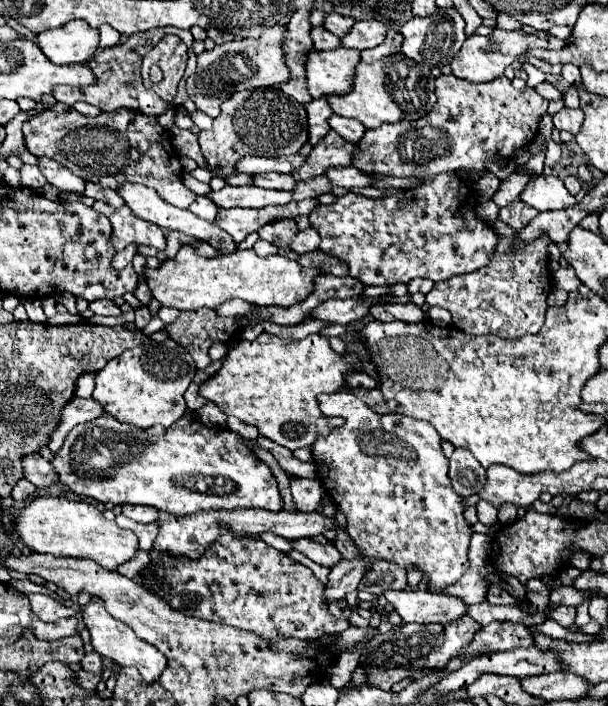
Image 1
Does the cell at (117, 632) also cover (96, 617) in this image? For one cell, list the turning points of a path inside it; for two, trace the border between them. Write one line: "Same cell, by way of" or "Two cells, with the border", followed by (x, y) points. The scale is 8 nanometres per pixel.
Same cell, by way of (104, 631)

